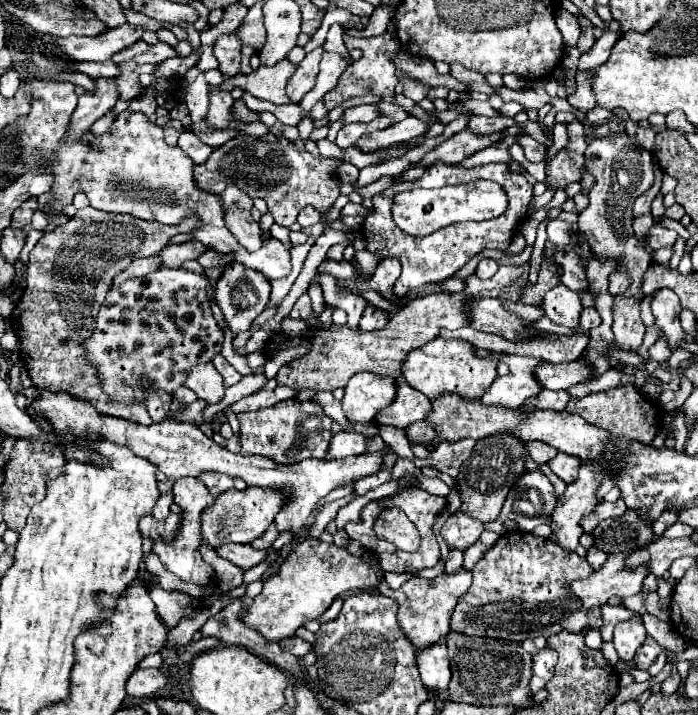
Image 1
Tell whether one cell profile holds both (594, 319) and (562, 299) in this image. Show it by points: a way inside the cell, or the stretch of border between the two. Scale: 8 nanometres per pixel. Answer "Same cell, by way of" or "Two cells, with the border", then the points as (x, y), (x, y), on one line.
Two cells, with the border (579, 329), (581, 324), (580, 316), (583, 312), (583, 308)

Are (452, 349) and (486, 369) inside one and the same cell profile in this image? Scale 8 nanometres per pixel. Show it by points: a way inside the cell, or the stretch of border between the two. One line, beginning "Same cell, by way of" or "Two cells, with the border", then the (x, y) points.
Same cell, by way of (469, 358)

